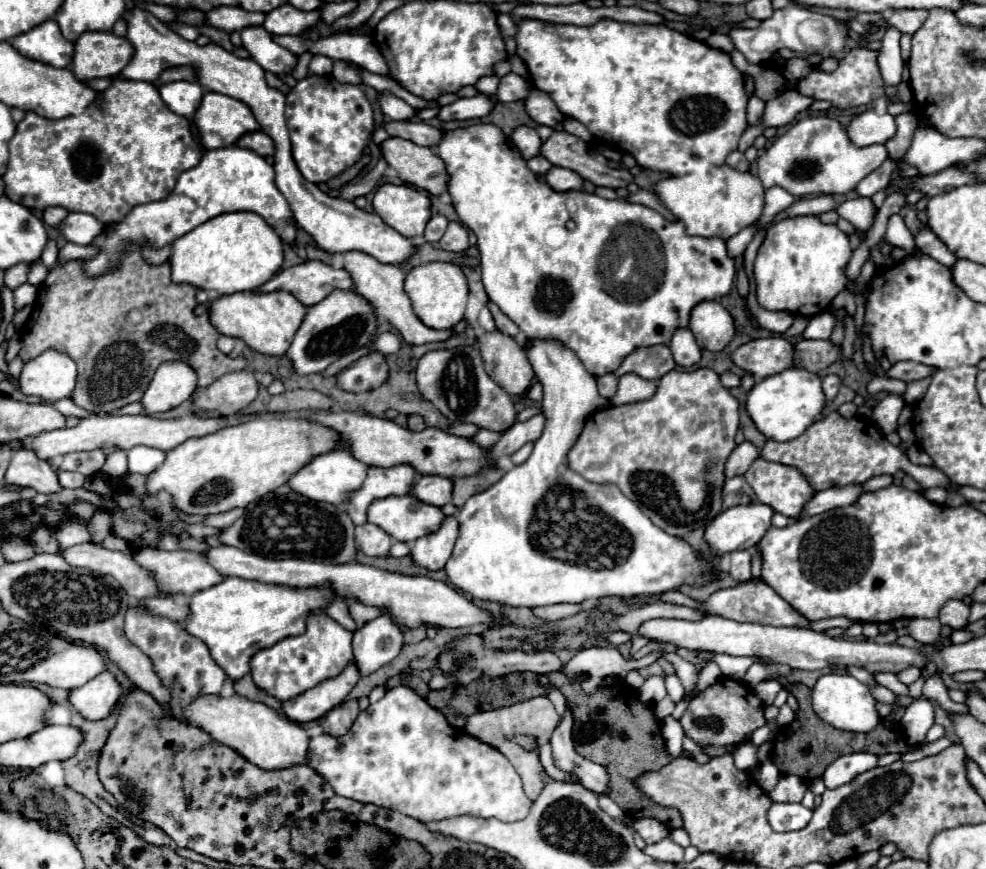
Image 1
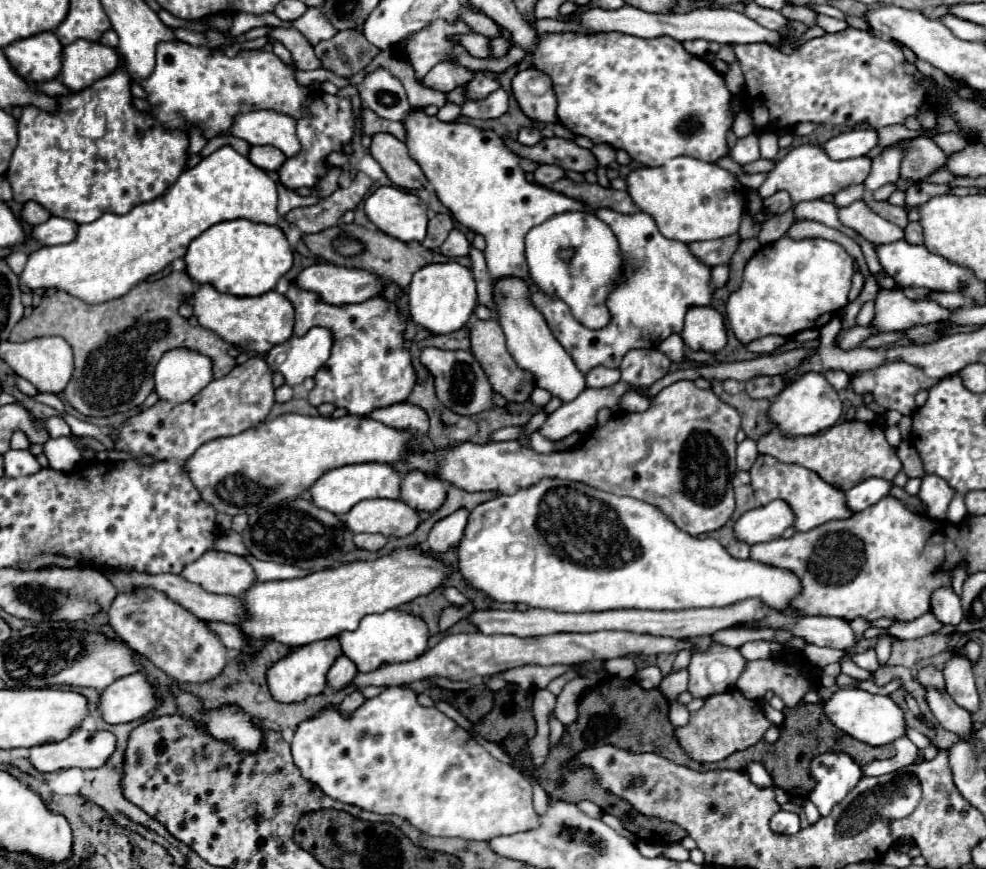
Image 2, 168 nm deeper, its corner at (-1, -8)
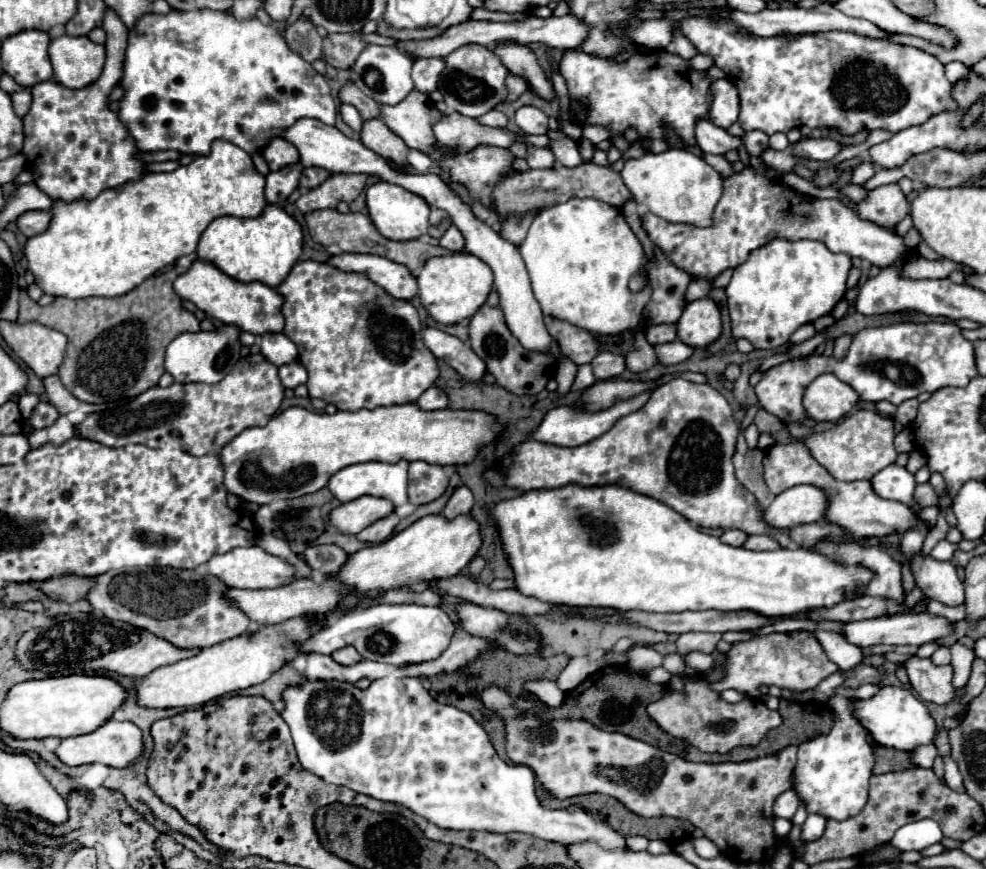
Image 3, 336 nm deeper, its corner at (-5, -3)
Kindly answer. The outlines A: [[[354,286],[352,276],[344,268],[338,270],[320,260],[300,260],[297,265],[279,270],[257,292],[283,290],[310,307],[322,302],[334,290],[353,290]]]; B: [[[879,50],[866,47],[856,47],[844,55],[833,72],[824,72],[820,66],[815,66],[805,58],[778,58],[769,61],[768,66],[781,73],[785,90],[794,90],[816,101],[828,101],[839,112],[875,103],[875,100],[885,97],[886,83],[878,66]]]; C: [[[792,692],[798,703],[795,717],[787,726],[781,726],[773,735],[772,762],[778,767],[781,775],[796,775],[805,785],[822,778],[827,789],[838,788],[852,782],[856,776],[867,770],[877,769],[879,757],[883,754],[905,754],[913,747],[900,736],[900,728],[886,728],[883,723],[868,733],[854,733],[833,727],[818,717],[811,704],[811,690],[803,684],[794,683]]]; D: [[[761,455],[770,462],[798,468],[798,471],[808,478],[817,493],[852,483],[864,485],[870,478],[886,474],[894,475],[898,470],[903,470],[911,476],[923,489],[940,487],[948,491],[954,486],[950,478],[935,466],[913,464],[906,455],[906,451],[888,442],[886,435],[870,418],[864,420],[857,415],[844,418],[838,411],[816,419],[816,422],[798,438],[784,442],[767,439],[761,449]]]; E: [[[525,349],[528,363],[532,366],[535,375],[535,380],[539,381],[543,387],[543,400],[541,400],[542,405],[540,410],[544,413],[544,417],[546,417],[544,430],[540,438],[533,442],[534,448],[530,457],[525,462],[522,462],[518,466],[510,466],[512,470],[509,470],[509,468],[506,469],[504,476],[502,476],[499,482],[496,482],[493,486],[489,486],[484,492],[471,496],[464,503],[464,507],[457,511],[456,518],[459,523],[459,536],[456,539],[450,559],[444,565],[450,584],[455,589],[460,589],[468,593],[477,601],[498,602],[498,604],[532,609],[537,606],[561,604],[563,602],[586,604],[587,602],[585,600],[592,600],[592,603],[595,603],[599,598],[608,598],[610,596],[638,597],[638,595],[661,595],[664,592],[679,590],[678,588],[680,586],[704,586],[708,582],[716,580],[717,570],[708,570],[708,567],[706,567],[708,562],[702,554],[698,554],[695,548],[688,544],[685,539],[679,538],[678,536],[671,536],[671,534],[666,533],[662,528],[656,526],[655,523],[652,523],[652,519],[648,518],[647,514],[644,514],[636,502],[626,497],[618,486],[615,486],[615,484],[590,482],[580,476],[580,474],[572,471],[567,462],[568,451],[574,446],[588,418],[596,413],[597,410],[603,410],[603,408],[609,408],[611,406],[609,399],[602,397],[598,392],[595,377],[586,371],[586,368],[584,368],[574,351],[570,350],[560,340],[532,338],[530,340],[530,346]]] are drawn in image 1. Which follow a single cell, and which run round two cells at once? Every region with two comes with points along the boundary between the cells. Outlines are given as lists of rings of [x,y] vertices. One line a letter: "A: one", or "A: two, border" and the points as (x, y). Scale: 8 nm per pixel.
A: one
B: one
C: two, border (878, 757), (875, 753), (870, 752), (851, 752), (840, 755), (823, 772), (821, 777)
D: one
E: one

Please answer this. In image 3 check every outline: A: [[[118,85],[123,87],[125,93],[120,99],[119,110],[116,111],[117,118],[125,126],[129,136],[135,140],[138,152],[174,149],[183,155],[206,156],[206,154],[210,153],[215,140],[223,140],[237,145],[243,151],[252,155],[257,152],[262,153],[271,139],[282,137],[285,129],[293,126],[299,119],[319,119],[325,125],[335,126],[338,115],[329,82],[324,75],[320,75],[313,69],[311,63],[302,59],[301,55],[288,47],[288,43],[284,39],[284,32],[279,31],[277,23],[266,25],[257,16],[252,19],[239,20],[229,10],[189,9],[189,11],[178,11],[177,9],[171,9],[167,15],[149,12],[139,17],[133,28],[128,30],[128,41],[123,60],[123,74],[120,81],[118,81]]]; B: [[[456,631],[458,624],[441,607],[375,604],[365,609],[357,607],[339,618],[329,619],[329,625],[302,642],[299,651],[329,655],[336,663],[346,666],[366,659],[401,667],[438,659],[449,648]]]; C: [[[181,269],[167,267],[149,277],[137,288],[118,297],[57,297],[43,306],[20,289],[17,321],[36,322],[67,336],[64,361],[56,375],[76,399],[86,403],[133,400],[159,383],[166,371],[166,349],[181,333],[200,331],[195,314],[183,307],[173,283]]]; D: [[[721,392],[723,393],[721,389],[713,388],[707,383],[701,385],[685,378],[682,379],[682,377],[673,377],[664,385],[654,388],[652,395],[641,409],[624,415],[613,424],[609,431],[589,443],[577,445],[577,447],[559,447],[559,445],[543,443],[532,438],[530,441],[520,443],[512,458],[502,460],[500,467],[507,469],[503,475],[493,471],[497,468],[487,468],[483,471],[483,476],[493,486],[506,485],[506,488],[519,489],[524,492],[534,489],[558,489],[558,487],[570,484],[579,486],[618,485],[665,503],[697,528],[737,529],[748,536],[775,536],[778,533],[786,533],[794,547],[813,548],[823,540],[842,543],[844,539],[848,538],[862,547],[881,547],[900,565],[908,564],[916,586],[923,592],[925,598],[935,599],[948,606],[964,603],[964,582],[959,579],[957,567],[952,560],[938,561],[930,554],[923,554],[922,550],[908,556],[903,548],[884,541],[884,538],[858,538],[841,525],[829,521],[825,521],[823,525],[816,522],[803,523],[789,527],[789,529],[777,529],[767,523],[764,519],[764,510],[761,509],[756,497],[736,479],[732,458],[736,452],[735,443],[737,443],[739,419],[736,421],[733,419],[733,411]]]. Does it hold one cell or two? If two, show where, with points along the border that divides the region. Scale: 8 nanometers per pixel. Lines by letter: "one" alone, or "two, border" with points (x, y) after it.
A: one
B: two, border (329, 655), (336, 648), (350, 644), (363, 658)
C: one
D: one

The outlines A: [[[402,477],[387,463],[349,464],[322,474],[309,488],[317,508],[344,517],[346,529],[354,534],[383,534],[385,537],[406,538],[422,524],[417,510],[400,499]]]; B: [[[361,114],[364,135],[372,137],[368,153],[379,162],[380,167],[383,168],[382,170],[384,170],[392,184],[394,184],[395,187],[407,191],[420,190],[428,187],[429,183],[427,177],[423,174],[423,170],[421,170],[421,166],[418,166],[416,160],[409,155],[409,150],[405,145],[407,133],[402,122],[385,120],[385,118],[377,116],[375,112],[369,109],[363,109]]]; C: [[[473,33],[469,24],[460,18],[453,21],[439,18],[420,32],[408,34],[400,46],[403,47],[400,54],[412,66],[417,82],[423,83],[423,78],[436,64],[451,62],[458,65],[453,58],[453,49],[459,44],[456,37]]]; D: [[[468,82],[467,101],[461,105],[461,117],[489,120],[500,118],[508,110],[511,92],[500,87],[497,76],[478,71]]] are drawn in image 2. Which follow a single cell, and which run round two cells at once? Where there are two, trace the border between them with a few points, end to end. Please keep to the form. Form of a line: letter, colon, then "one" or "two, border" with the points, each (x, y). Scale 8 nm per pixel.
A: two, border (399, 499), (388, 497), (363, 499), (344, 517)
B: two, border (372, 137), (376, 133), (386, 132), (404, 142)
C: one
D: two, border (500, 87), (478, 100), (467, 101)

